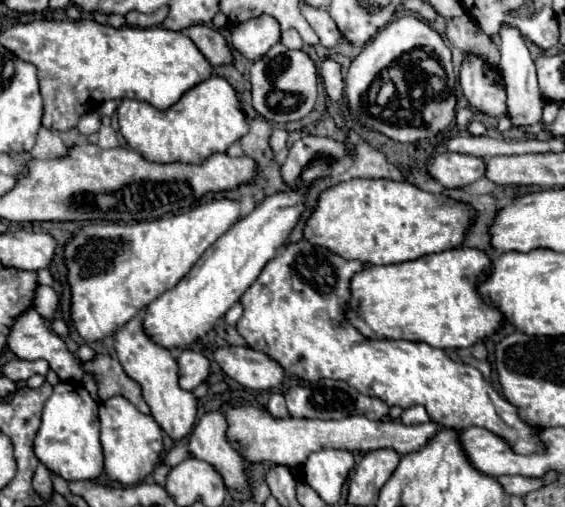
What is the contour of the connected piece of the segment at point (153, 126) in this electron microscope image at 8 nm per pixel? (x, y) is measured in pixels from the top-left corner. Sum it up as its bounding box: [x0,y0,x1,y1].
[117,76,249,164]

